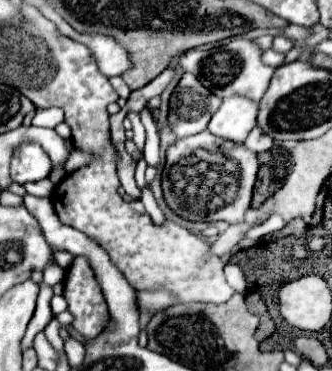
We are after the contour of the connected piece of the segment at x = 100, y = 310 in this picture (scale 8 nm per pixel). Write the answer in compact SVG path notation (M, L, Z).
M75 257L65 279L65 299L73 313L72 326L84 337L95 338L109 318L101 287L85 257Z

